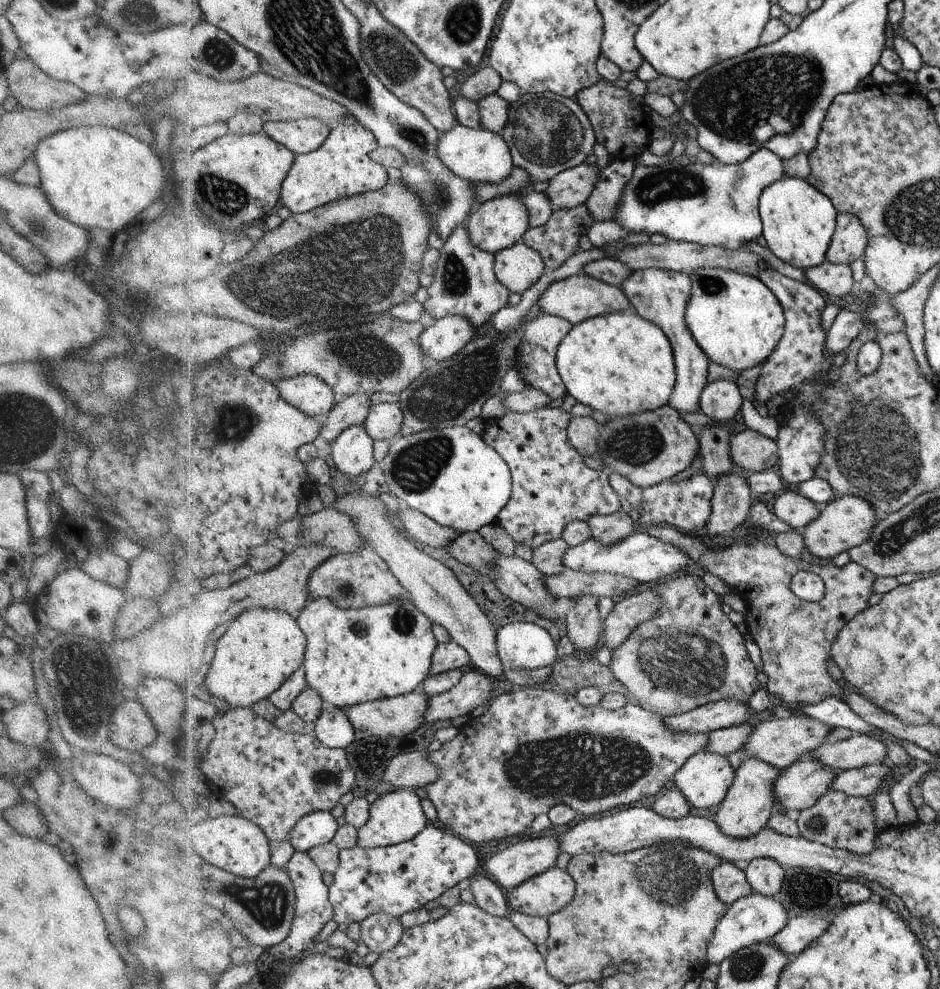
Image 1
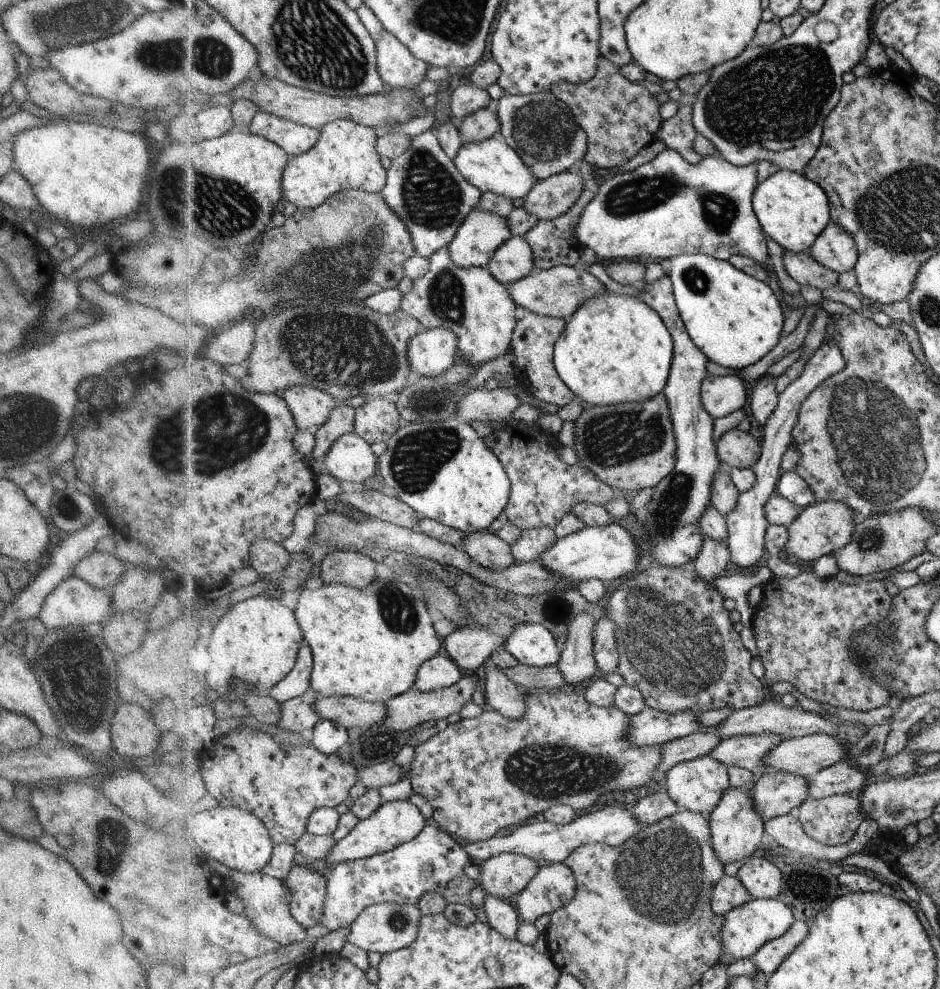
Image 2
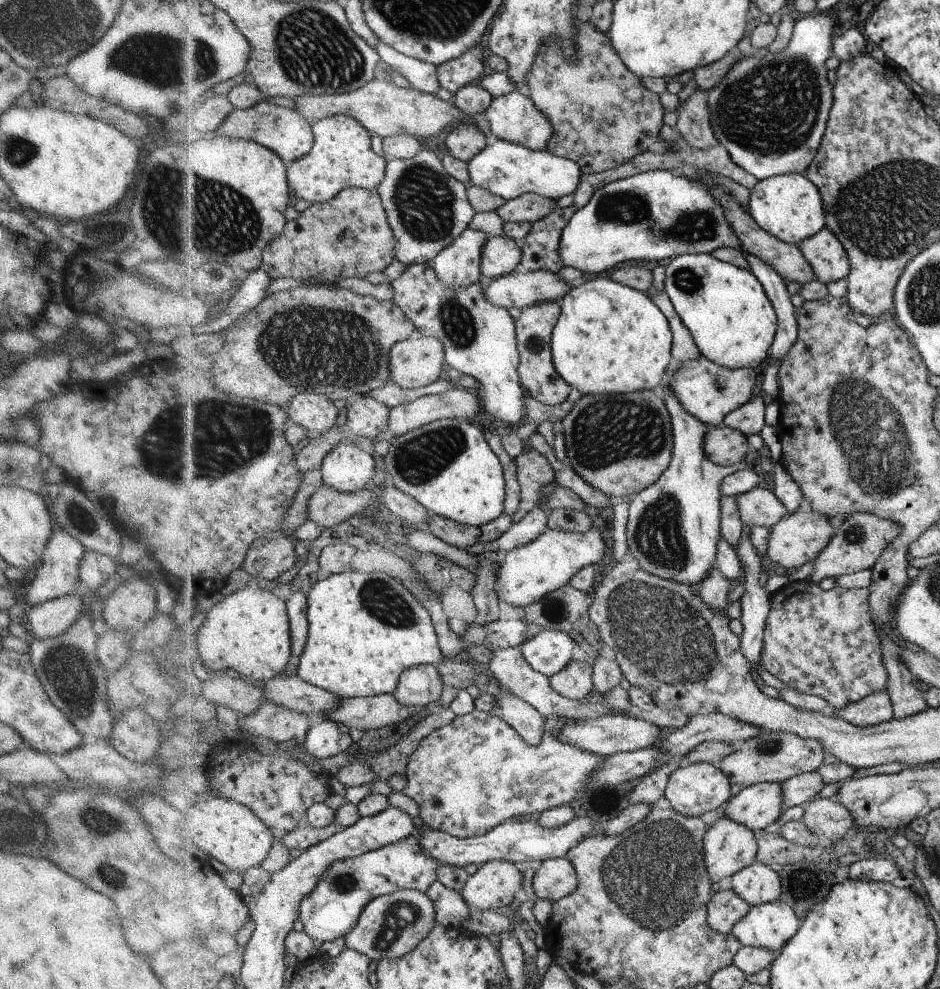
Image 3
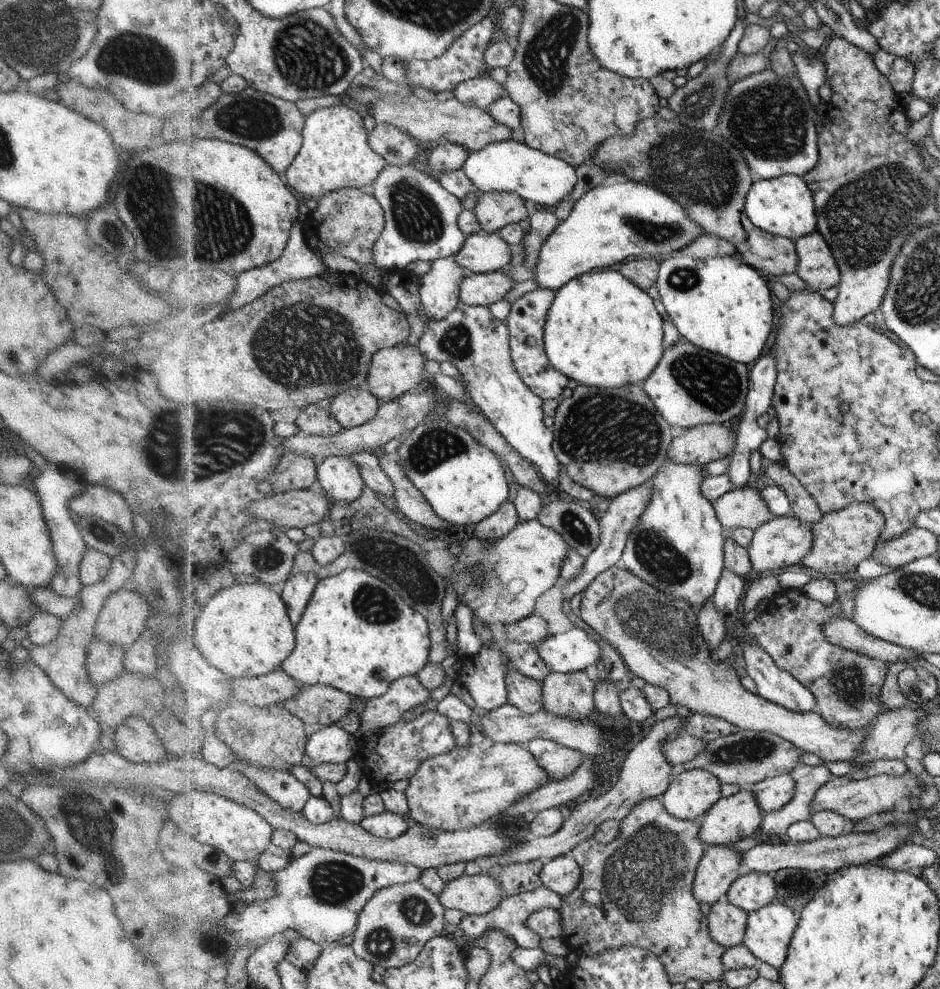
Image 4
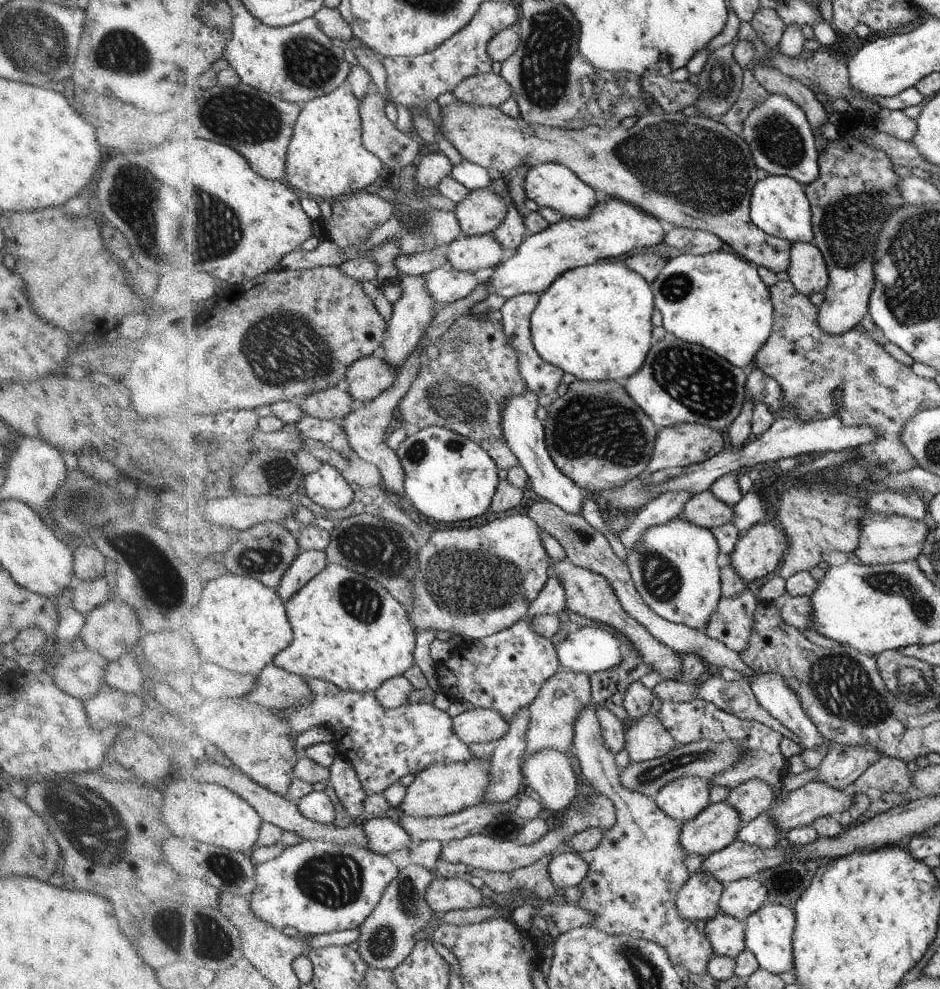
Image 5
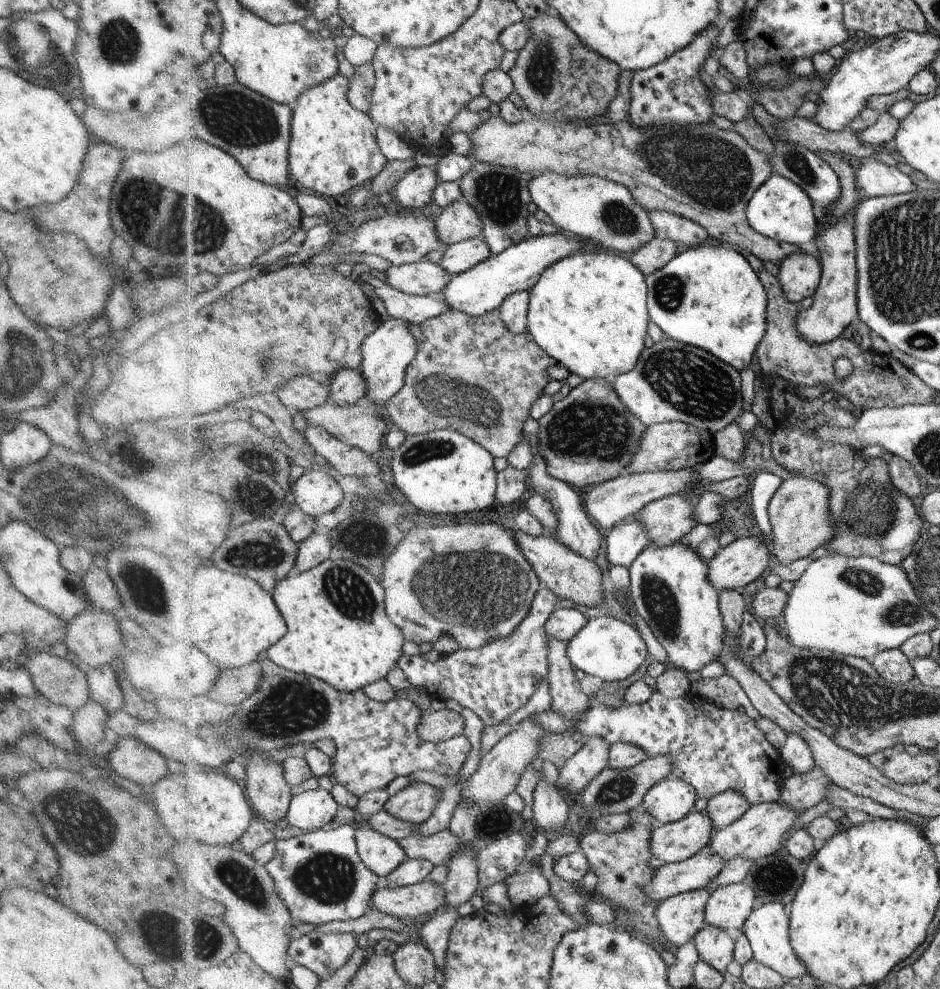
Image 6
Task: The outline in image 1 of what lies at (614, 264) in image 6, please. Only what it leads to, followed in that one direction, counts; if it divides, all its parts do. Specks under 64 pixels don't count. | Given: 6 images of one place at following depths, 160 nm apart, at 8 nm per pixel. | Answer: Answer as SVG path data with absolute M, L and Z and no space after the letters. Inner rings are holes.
M620 311L600 315L573 325L557 348L556 366L569 394L606 416L627 417L644 411L655 411L670 405L672 391L678 379L674 370L674 349L666 333L658 325L640 315Z

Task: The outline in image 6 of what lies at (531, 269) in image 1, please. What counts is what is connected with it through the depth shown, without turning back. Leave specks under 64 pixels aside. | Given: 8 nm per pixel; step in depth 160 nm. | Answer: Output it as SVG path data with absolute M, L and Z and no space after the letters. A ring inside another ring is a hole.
M482 234L474 238L451 244L444 252L440 266L452 276L484 262L490 255L491 247Z

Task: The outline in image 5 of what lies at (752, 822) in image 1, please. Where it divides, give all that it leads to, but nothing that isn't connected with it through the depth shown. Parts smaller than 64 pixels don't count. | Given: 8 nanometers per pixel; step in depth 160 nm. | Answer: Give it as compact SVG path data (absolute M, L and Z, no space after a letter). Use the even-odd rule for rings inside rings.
M691 874L687 885L678 895L679 914L684 920L708 922L719 913L719 901L723 895L723 884L704 874Z

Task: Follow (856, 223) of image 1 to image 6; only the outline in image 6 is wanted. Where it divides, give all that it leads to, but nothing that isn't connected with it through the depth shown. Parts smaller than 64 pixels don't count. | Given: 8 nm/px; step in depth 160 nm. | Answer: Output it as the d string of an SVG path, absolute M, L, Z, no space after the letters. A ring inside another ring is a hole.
M811 247L789 254L779 265L779 281L787 299L807 302L819 288L822 265Z

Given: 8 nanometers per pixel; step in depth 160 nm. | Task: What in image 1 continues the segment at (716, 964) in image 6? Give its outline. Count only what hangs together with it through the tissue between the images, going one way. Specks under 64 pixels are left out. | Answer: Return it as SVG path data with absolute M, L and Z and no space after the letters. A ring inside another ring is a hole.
M730 861L719 864L712 872L711 879L714 881L713 889L717 897L728 906L754 892L743 866Z

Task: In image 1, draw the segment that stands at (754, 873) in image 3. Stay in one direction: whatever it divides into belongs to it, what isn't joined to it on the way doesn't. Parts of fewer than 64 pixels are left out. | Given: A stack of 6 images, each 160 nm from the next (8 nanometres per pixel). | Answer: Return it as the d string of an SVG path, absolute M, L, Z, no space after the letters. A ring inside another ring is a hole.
M758 857L745 864L743 869L754 892L764 896L772 896L780 892L780 882L784 878L784 872L780 870L777 860Z

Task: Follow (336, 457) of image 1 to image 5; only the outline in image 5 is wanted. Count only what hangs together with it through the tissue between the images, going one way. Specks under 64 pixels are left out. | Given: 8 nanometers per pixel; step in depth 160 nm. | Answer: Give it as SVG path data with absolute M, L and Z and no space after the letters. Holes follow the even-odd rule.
M325 461L315 474L307 476L304 486L308 496L322 508L340 510L348 508L356 497L355 489L339 468Z

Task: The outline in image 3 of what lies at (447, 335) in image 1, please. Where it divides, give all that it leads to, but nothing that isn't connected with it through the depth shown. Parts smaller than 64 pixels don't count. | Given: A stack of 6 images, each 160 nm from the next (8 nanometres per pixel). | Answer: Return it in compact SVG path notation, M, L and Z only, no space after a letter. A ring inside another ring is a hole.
M415 335L411 339L395 344L391 352L393 381L402 388L422 388L444 376L446 349L439 338Z

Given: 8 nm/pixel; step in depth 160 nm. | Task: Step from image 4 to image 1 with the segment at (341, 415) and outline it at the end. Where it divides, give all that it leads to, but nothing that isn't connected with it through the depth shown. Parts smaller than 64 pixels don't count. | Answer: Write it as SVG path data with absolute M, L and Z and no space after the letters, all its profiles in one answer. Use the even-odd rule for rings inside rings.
M379 403L372 407L365 427L376 440L388 438L393 441L401 436L404 421L404 409L400 403Z

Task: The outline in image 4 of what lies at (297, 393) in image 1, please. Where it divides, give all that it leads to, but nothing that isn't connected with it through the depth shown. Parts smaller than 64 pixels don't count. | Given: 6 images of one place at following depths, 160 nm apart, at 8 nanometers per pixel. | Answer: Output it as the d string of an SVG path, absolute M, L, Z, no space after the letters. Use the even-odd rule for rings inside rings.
M318 403L303 409L297 423L306 433L318 436L334 436L344 428L329 408L320 408Z

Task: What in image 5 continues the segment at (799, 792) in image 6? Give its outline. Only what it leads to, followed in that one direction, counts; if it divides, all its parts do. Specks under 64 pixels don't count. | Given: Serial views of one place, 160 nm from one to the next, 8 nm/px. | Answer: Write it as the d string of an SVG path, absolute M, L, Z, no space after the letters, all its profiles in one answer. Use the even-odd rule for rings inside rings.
M833 743L828 748L828 754L816 767L817 776L814 782L826 782L832 788L846 790L853 788L855 781L870 764L874 764L881 754L874 748L862 746L844 746Z

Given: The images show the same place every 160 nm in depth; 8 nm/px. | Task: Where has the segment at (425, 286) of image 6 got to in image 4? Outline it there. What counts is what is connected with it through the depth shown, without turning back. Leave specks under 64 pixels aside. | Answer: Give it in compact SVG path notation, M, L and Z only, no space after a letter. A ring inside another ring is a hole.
M494 271L491 273L470 273L463 280L459 290L459 300L474 306L488 306L498 300L504 300L508 290L512 290L516 281L510 275Z

